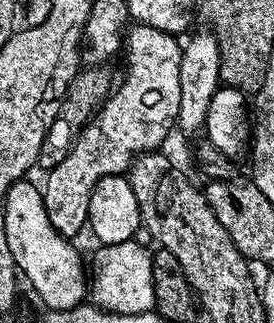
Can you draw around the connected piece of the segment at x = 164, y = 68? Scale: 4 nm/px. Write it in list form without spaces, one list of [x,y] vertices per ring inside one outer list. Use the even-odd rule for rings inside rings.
[[[134,24],[124,38],[123,58],[128,65],[123,83],[114,88],[98,113],[76,136],[71,151],[65,160],[46,174],[47,183],[42,186],[43,204],[49,215],[50,224],[64,238],[76,238],[76,233],[88,224],[89,197],[97,181],[107,176],[124,174],[134,157],[148,151],[158,150],[166,144],[168,133],[176,126],[181,105],[180,69],[183,56],[182,44],[174,35],[153,29],[152,26]]]

